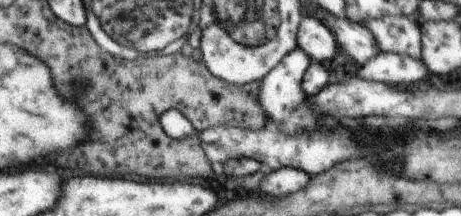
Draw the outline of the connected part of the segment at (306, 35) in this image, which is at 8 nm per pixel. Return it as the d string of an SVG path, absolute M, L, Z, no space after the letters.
M313 17L303 18L297 36L297 47L312 58L313 63L324 62L334 56L337 38L332 30Z

